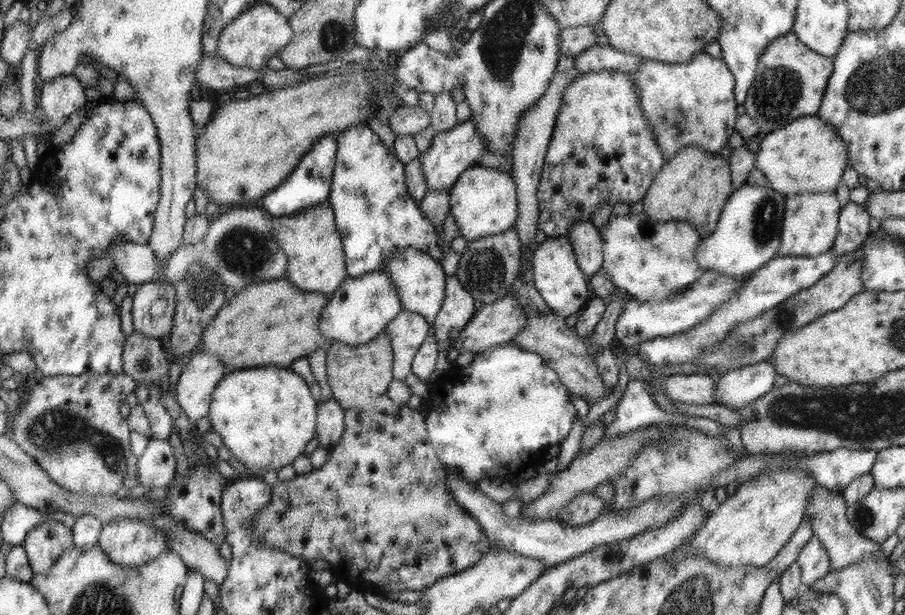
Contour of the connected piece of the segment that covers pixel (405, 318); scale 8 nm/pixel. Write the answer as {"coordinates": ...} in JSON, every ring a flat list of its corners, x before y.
{"coordinates":[[402,310,394,321,389,322,384,333,391,336,394,348,394,378,405,382,412,393,426,400,432,390,430,382,419,379,411,368,420,346,433,335,432,324,424,315]]}

